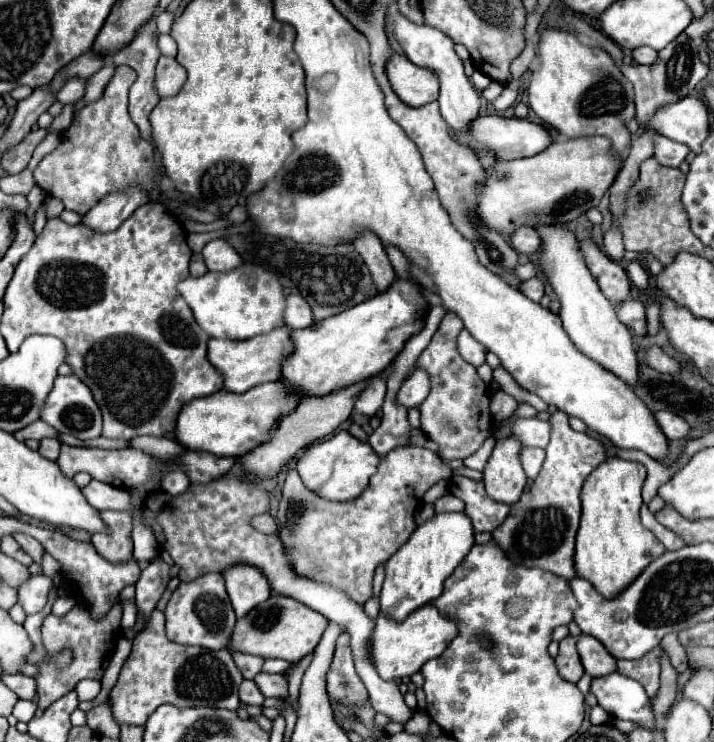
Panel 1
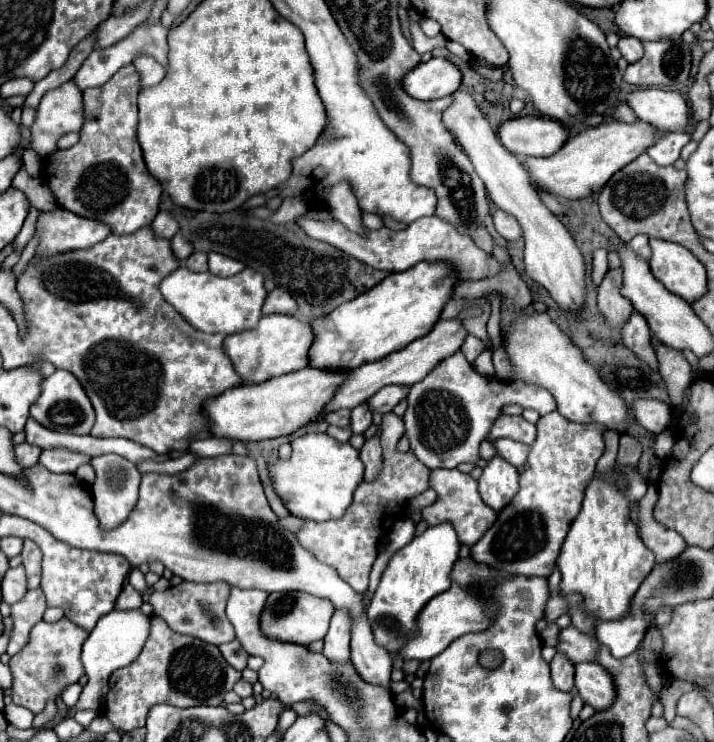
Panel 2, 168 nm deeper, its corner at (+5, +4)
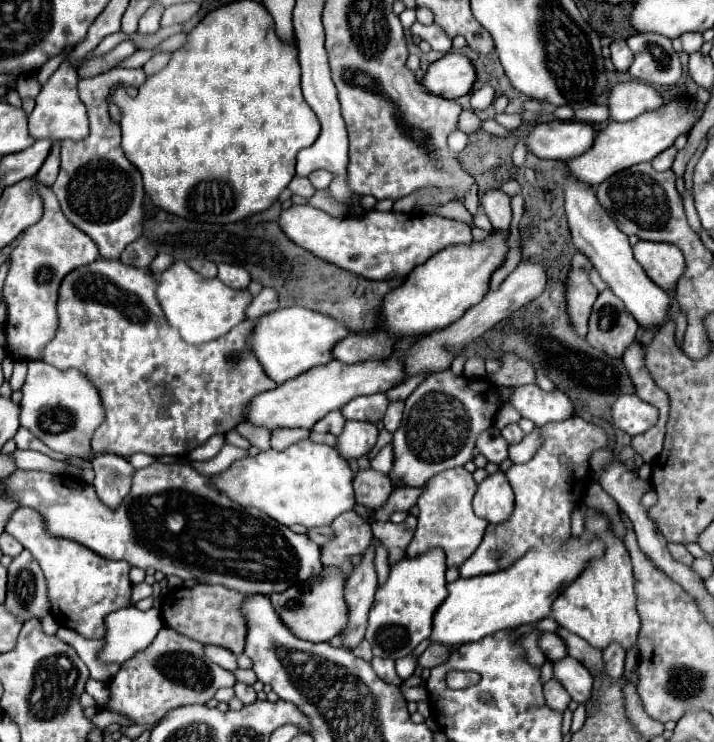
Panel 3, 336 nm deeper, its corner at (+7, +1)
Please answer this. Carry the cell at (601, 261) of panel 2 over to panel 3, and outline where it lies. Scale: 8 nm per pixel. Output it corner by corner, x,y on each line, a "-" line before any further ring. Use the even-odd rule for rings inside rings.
575,253
571,259
571,269
565,281
565,299
567,299
567,313
573,329
585,337
587,335
587,321
591,307
597,299
597,289
589,281
591,263
583,253

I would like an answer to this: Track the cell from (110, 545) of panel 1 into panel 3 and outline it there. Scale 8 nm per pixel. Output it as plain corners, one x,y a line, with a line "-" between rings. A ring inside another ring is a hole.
113,453
95,455
91,463
95,471
95,489
99,499
109,507
117,507
131,489
135,473
133,465
125,457

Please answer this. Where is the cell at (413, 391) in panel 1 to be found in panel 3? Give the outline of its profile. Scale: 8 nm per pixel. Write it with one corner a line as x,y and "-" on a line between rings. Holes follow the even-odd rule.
377,393
377,395
367,395
367,397
357,397
353,401
349,401
341,413
343,417
349,421
369,421
369,423
377,423
383,419
385,409
387,409
387,395

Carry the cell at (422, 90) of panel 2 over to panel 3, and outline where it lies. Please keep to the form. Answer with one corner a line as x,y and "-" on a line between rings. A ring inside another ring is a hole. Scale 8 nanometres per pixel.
451,51
429,65
421,85
439,97
457,99
471,93
475,79
477,71
473,63
465,55

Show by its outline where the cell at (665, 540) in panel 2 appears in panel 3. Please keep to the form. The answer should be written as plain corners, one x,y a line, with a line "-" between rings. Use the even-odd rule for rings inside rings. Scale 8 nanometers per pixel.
668,543
668,549
674,559
677,559
679,563
683,563
683,565
691,567
691,561
695,561
695,557
681,543

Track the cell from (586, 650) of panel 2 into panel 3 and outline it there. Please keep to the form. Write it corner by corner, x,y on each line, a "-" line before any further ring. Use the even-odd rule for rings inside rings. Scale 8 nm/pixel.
543,633
543,635
539,635
539,647
541,647
541,651
545,653
545,657
549,661
559,661
561,657
567,655
563,639
557,637
555,633

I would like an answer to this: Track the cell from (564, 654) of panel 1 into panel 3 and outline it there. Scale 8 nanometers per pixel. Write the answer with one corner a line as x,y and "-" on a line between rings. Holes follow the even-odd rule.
551,679
549,683
543,685
543,693
545,693
547,705
549,705
553,711
559,711
559,713
563,713
563,711
567,709
569,701
571,701
569,693
567,693
567,691
561,687
561,683
555,681
555,679

